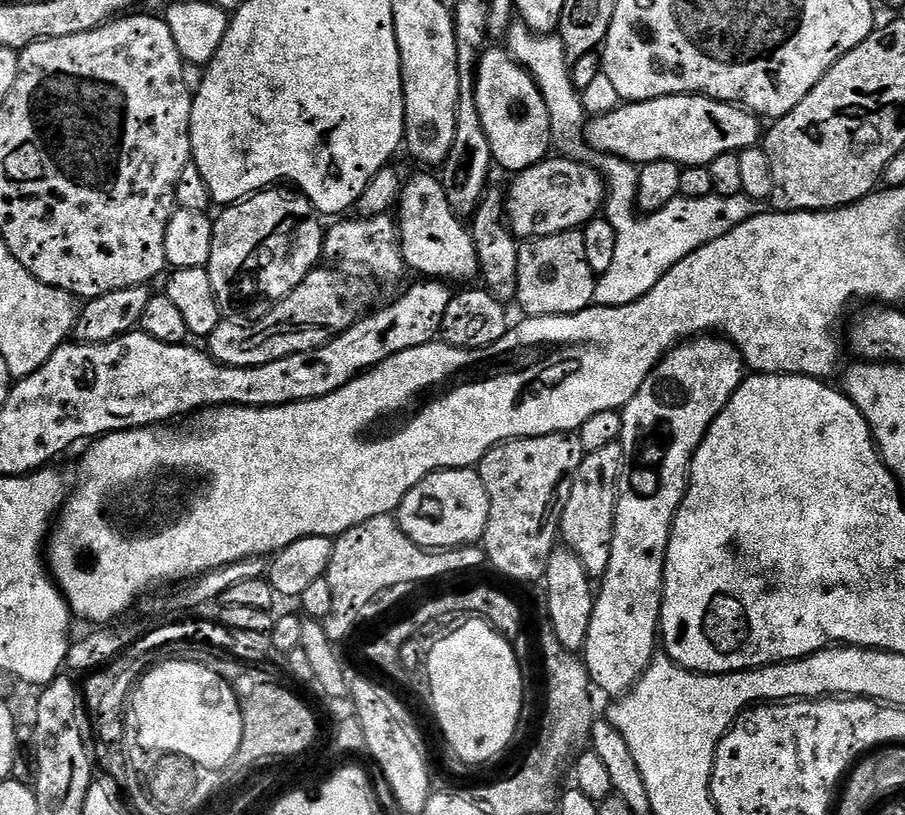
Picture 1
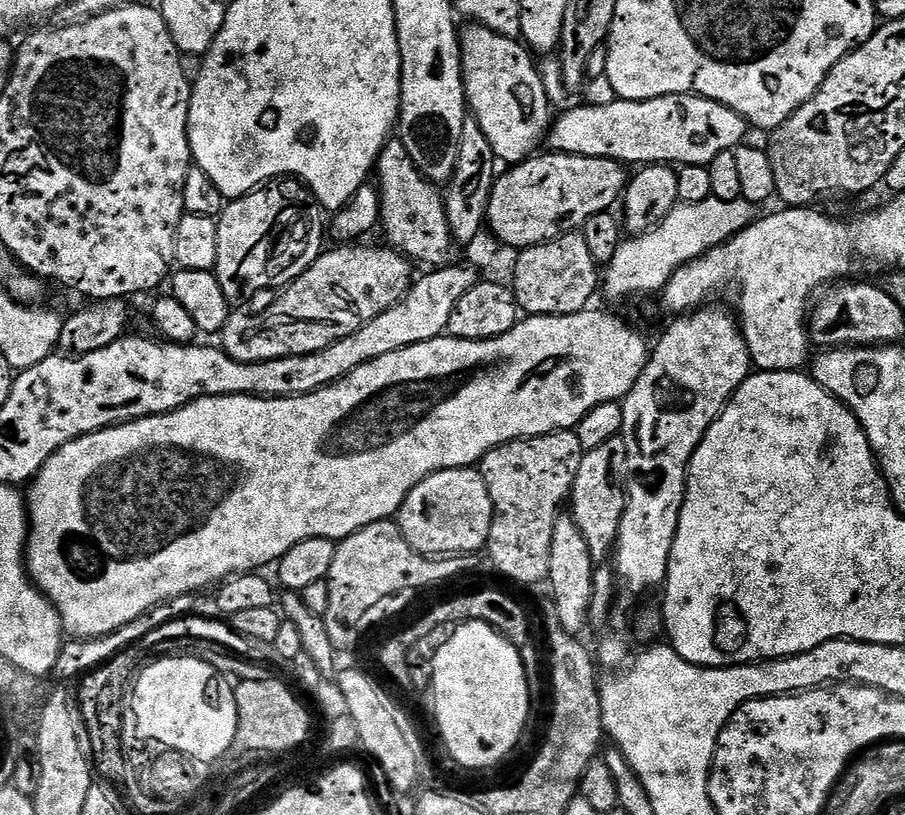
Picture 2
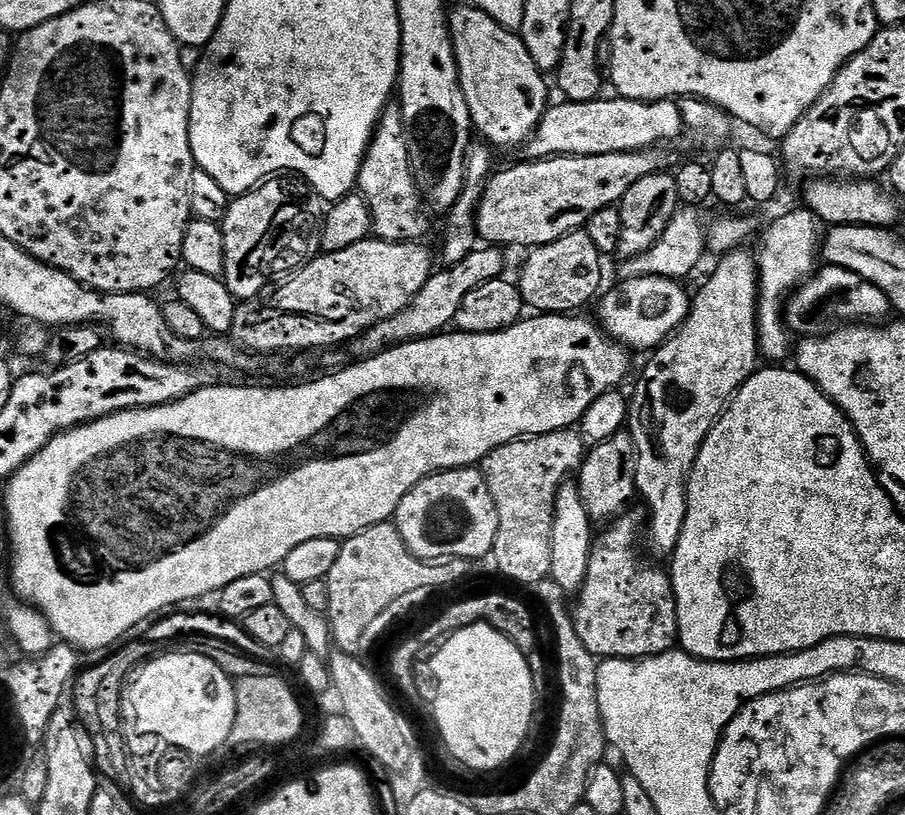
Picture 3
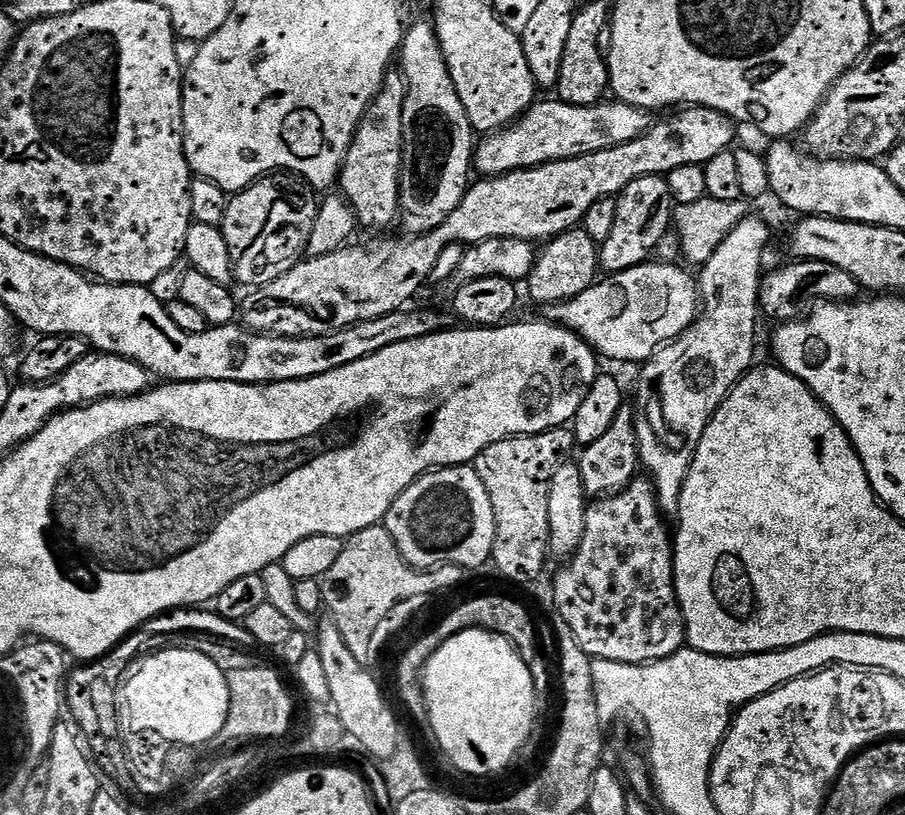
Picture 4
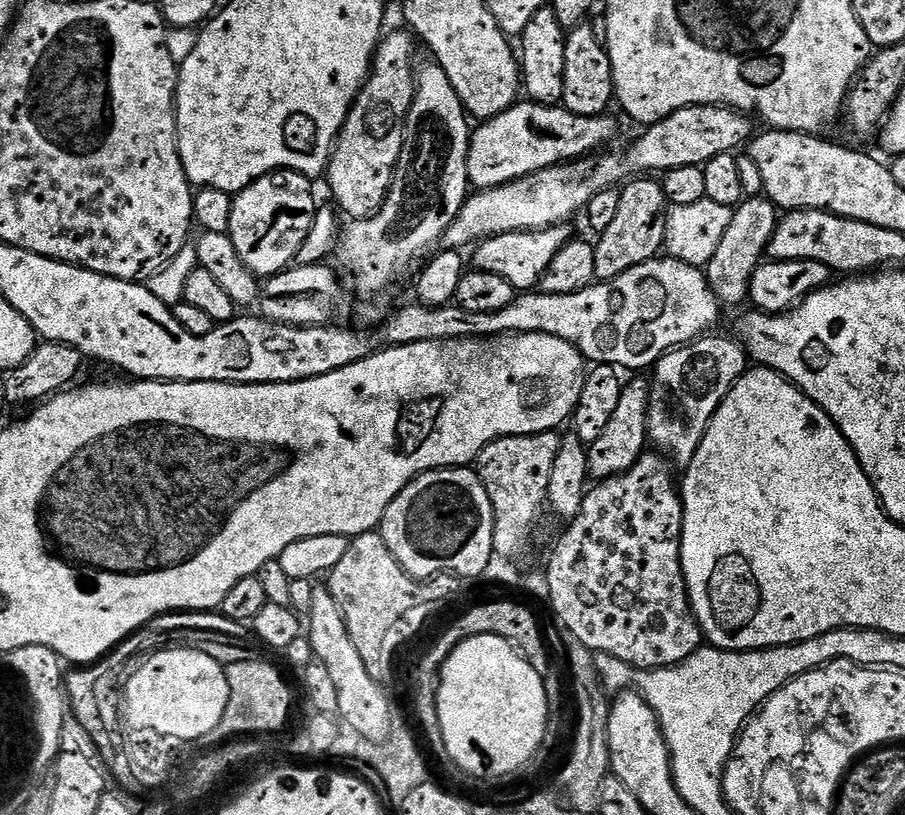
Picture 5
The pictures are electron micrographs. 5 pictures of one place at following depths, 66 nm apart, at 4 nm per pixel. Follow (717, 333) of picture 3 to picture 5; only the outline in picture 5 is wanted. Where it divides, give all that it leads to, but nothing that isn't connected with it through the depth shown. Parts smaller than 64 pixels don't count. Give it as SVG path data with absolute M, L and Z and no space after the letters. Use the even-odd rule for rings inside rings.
M763 195L749 196L736 205L730 226L706 267L708 285L712 287L712 293L721 305L740 304L748 300L750 278L765 259L768 243L776 232L777 223L777 207ZM705 334L682 348L672 349L656 361L651 373L653 376L650 376L652 394L648 403L648 439L676 466L687 466L694 458L713 414L726 398L728 391L750 367L750 357L739 339L732 337L731 340L728 336L712 335L716 334Z

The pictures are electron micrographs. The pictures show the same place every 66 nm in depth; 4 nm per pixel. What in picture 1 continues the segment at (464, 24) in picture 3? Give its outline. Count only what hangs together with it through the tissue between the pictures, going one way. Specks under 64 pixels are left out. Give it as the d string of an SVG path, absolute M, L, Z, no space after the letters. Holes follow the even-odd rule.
M503 47L491 48L481 52L476 70L478 114L482 118L482 130L490 138L493 161L509 174L517 174L549 155L548 147L551 149L554 144L552 119L536 79Z

